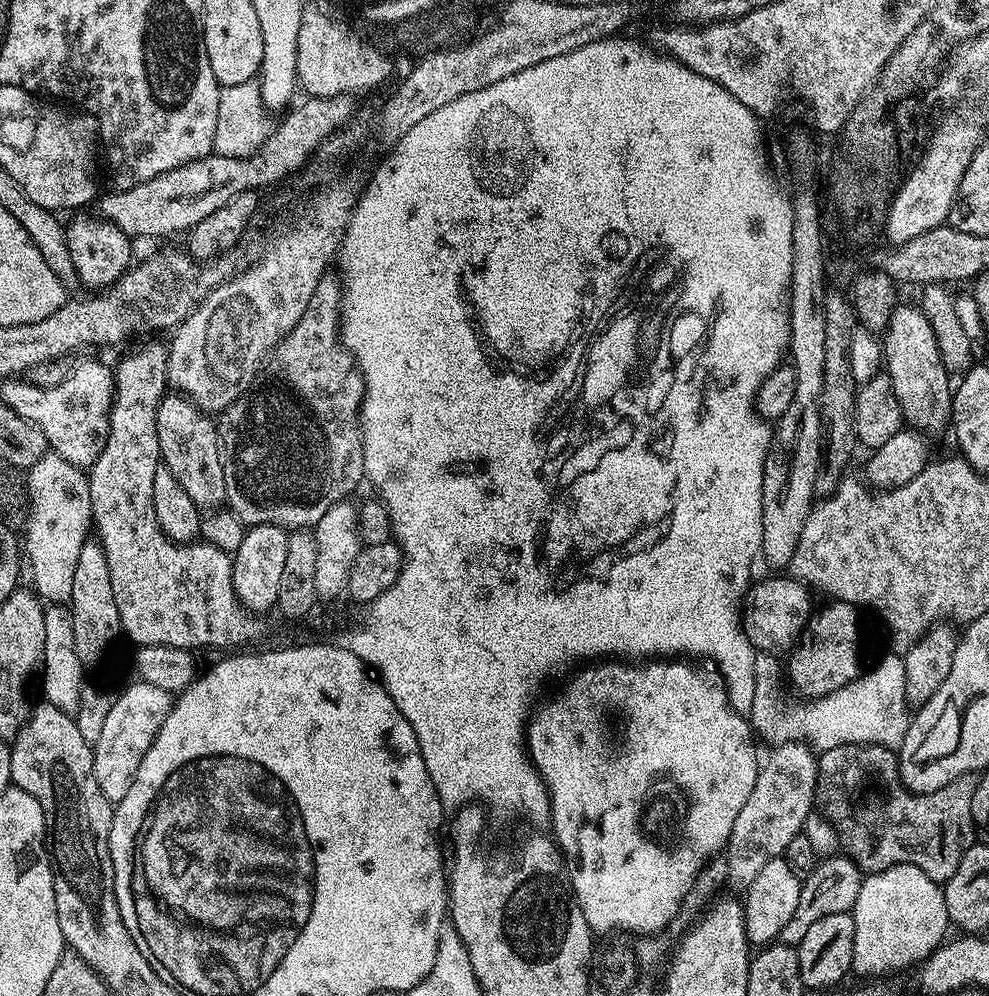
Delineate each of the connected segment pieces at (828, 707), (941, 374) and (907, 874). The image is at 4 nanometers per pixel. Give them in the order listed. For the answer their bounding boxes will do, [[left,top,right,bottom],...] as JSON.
[[750,654,910,749],[882,303,953,434],[851,864,950,978]]

